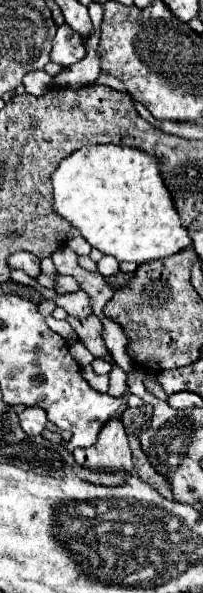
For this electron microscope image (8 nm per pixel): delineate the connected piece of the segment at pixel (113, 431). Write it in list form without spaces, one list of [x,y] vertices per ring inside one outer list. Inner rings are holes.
[[[112,418],[104,430],[100,430],[100,438],[90,448],[76,448],[74,460],[80,466],[86,466],[94,472],[98,470],[132,470],[132,454],[128,446],[128,438],[120,418]]]

